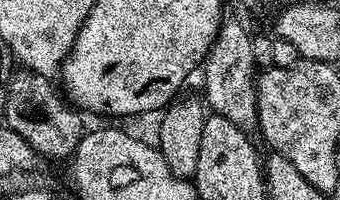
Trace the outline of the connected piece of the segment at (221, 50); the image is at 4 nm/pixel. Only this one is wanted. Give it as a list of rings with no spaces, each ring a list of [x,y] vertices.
[[[228,17],[220,26],[215,43],[201,66],[203,90],[207,93],[206,105],[214,113],[223,114],[233,120],[233,124],[244,128],[254,127],[259,117],[255,91],[257,67],[253,60],[252,37],[252,31],[247,31],[237,19]]]

